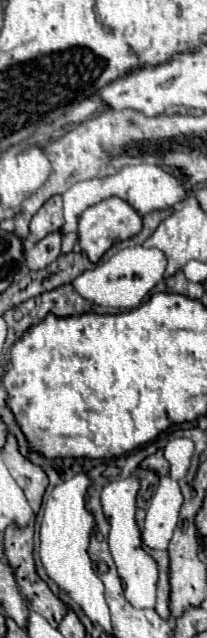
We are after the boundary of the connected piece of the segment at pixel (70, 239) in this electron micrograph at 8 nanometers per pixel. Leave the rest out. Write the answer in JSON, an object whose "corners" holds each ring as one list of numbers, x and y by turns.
{"corners":[[76,232,64,235,64,237,62,238,61,251,62,254,66,254,72,251,81,251,80,246,78,244,78,236]]}

